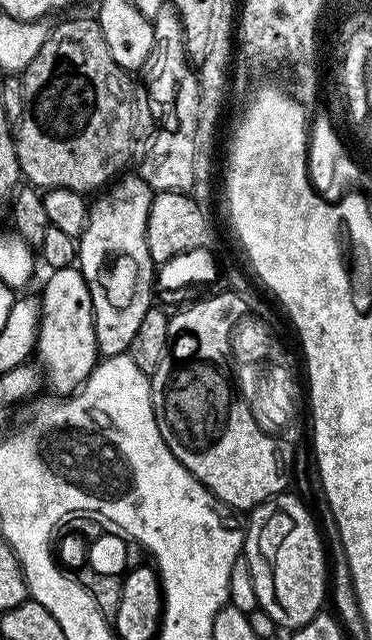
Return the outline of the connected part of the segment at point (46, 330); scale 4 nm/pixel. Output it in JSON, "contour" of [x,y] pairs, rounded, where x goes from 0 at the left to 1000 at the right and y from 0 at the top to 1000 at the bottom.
{"contour":[[[210,417],[153,420],[129,431],[116,463],[110,461],[113,484],[94,559],[116,580],[118,595],[145,609],[140,614],[153,619],[185,619],[215,609],[266,564],[250,477],[242,450]]]}

